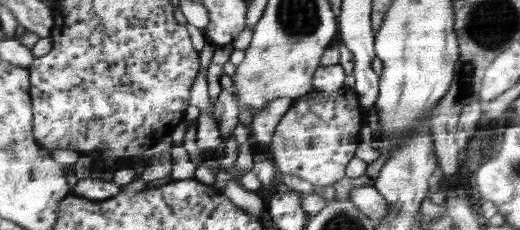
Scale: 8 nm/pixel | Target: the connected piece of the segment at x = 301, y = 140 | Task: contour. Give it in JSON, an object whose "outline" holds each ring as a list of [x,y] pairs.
{"outline":[[[343,86],[337,92],[311,91],[301,96],[285,112],[271,140],[270,152],[279,175],[276,188],[285,175],[297,175],[315,185],[333,185],[346,176],[346,165],[359,145],[363,113],[353,87]]]}

